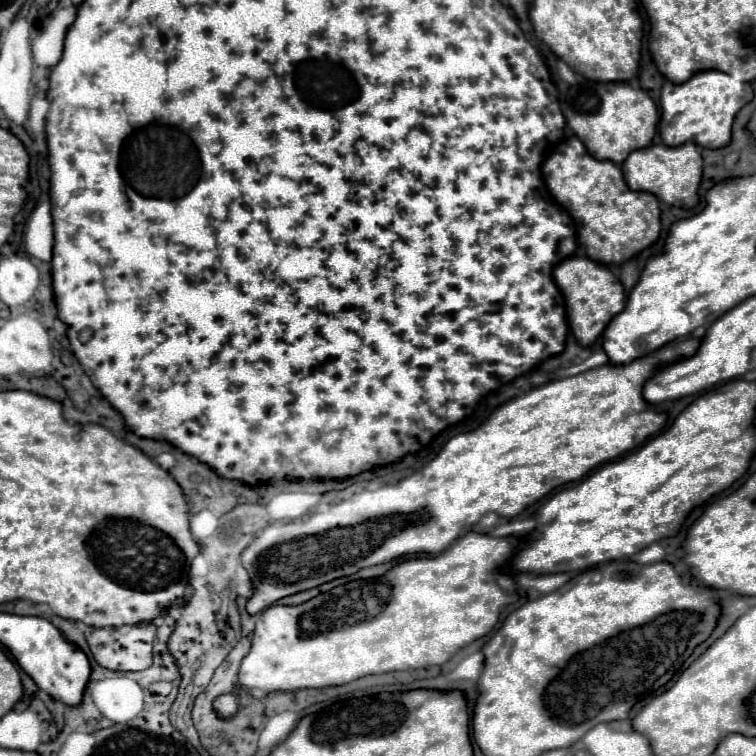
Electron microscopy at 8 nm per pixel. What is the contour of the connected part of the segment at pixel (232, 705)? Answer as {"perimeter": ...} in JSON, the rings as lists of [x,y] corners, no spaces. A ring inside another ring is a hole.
{"perimeter":[[[233,694],[219,696],[219,698],[213,702],[213,708],[217,710],[217,714],[219,714],[221,718],[227,718],[227,716],[235,714],[235,712],[237,712],[237,706],[239,706],[239,700],[237,700],[237,696],[233,696]]]}

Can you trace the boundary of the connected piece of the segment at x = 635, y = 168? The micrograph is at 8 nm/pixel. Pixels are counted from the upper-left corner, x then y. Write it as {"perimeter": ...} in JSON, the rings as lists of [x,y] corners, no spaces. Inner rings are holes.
{"perimeter":[[[687,142],[677,148],[669,146],[647,146],[643,150],[635,150],[623,162],[625,182],[631,190],[649,192],[669,206],[693,208],[699,204],[699,184],[703,176],[703,158],[693,142]]]}

